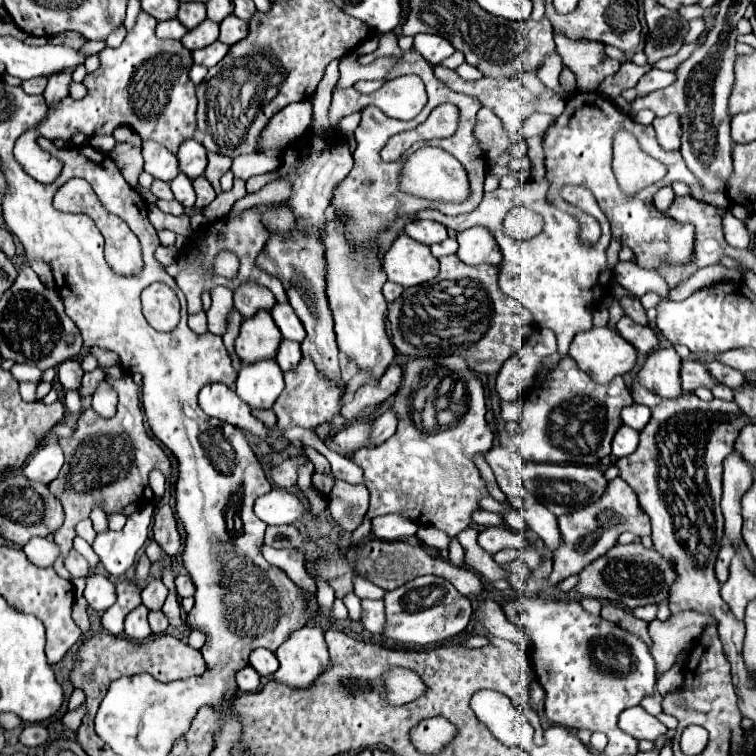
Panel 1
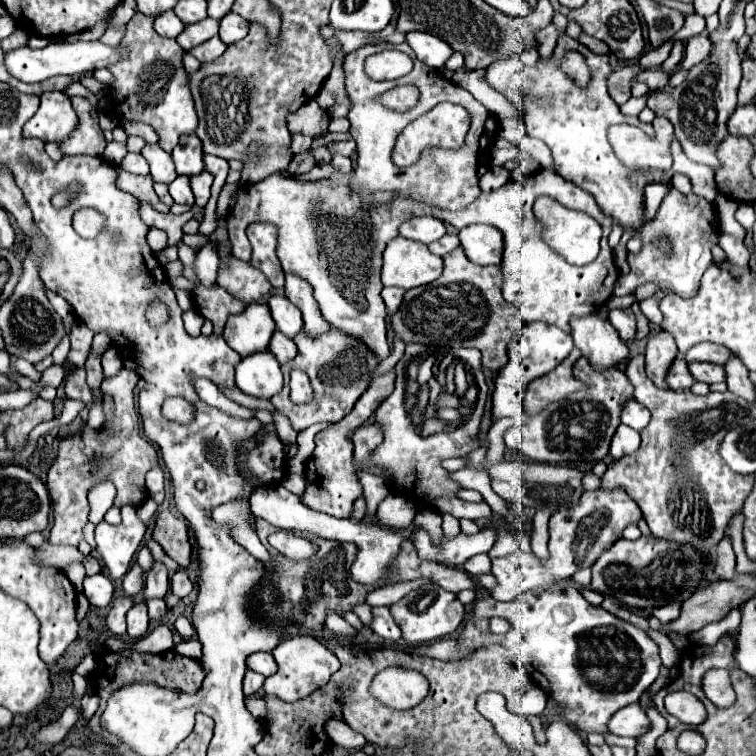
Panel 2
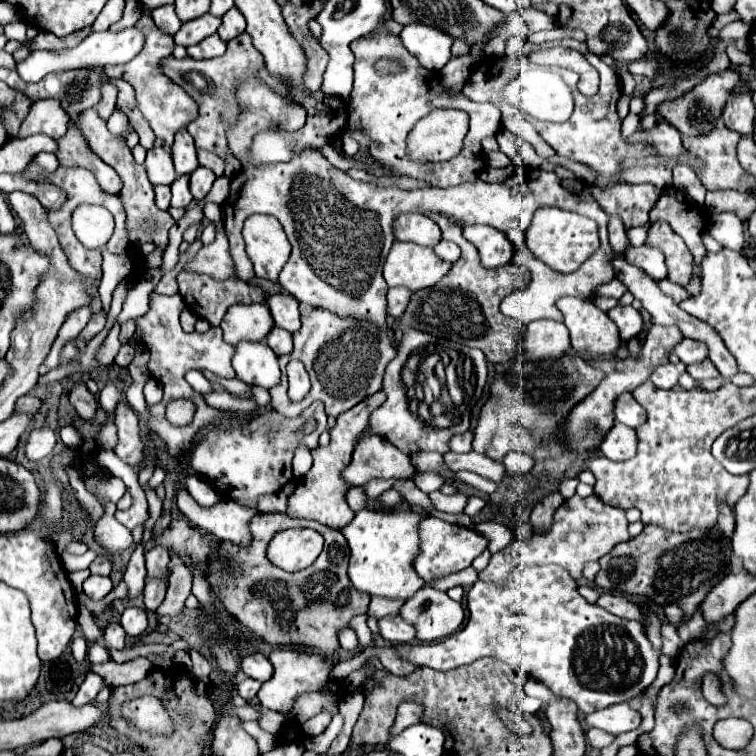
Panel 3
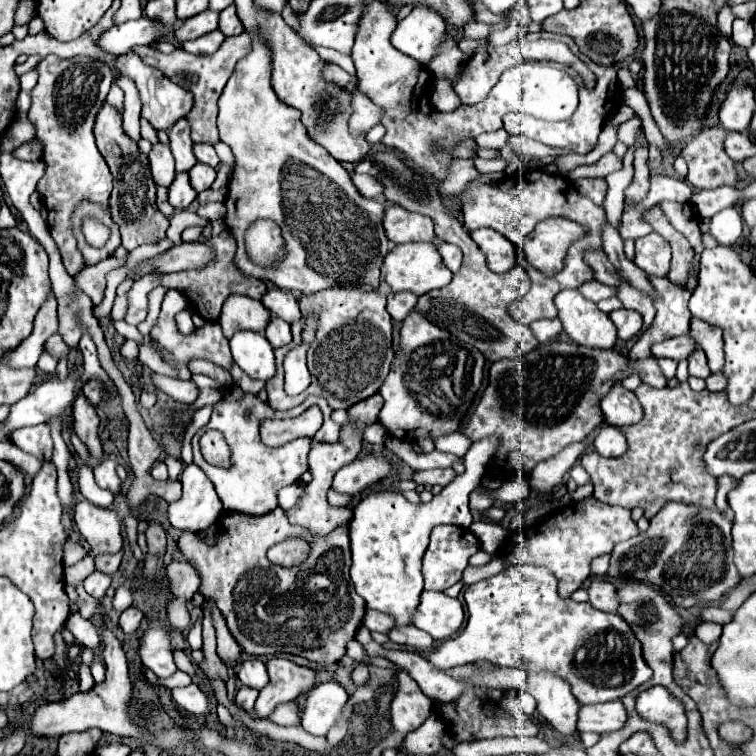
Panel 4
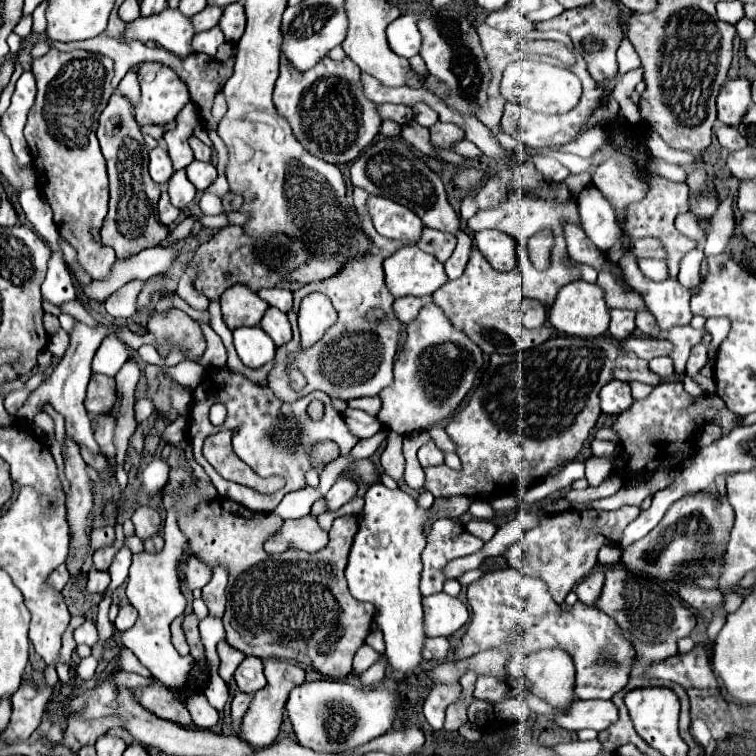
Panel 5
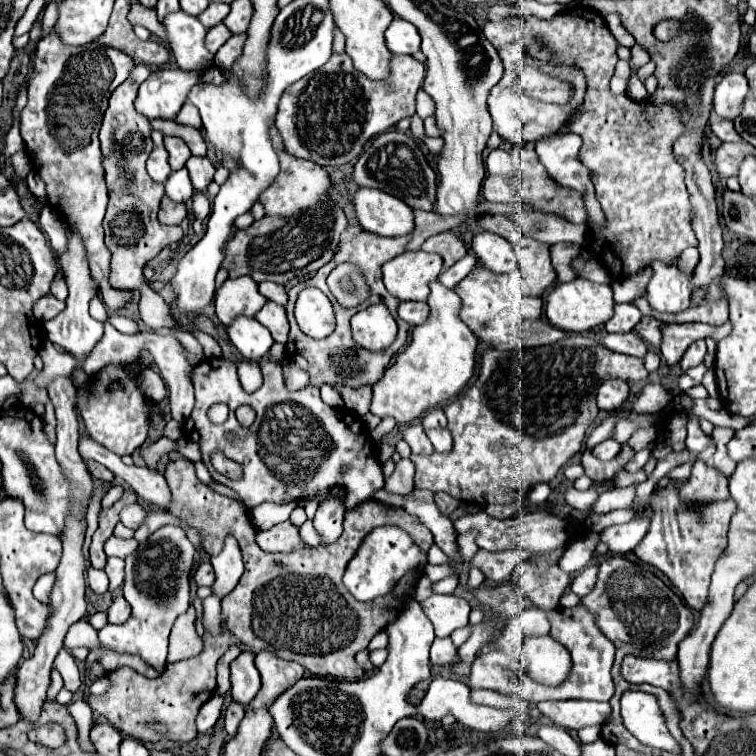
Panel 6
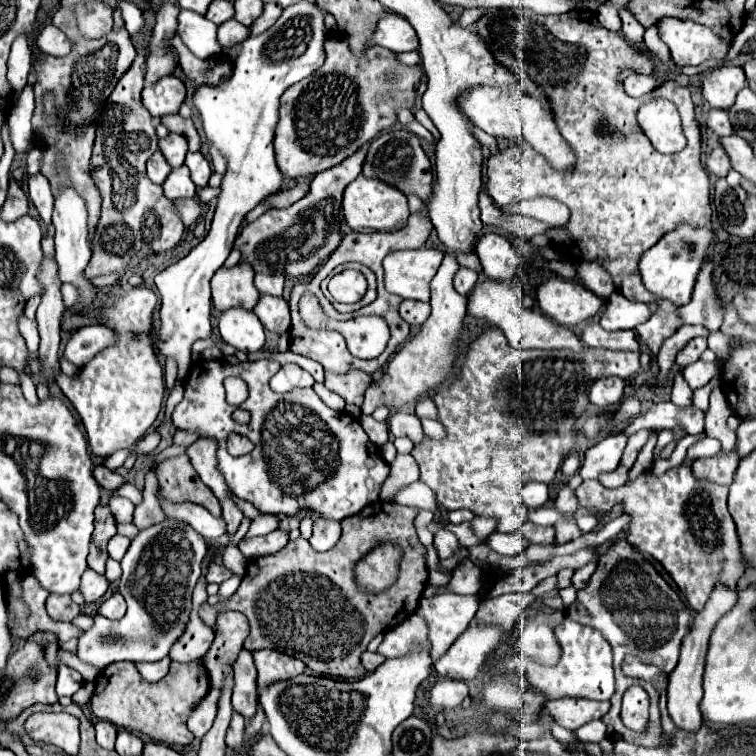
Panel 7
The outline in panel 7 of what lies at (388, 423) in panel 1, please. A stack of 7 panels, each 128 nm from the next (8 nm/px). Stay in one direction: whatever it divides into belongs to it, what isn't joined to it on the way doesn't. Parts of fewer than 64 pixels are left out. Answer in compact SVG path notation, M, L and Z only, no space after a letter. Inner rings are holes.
M318 516L314 520L314 532L312 532L312 538L310 538L310 544L314 550L318 552L326 552L330 550L338 538L340 538L340 522L338 520L328 520L328 518L322 518Z

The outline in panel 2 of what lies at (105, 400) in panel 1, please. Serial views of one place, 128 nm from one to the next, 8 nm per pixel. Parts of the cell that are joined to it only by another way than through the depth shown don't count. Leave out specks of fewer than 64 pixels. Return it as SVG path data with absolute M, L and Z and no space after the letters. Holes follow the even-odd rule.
M94 402L90 406L90 414L88 414L88 422L86 422L90 428L100 428L104 424L104 410L102 410L102 404L100 402Z

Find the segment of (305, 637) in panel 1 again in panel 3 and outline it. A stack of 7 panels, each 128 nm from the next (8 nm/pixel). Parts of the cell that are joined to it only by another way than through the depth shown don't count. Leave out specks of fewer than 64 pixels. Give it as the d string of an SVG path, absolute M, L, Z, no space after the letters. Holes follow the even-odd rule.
M278 648L270 654L270 662L274 666L274 674L268 682L262 684L262 688L258 692L258 700L264 708L270 708L270 710L276 710L282 714L286 714L294 706L298 696L302 696L306 692L322 690L328 684L330 672L332 672L332 666L324 656L296 652L296 650L280 650Z

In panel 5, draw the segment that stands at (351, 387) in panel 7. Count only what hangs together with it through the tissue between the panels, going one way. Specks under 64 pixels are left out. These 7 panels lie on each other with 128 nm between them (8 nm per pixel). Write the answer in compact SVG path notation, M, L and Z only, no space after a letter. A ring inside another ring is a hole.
M374 396L374 398L356 398L356 400L350 400L348 402L350 408L364 410L364 412L368 412L372 416L376 416L380 412L380 404L382 404L382 400L378 396Z

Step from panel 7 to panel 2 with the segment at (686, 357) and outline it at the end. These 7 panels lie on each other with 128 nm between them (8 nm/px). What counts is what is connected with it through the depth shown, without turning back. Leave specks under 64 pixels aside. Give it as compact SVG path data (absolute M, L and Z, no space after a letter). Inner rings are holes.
M692 362L690 364L690 372L692 372L692 376L698 382L706 382L706 384L724 382L726 380L724 368L722 366L716 366L716 364L710 364L710 362Z

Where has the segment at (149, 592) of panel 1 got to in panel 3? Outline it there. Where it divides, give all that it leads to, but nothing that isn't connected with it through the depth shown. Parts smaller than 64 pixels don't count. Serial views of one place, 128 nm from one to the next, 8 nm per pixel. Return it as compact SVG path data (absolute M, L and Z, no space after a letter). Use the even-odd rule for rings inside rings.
M154 546L152 550L146 552L146 568L148 568L148 576L160 576L160 572L168 570L168 562L170 562L170 554L166 548L162 546Z

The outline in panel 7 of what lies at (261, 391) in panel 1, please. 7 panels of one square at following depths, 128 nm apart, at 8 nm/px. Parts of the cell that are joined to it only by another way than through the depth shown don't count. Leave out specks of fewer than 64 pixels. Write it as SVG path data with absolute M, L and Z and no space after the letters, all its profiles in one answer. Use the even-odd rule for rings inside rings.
M230 308L220 316L220 336L224 342L242 352L258 352L264 348L266 334L262 322L254 312L244 308Z

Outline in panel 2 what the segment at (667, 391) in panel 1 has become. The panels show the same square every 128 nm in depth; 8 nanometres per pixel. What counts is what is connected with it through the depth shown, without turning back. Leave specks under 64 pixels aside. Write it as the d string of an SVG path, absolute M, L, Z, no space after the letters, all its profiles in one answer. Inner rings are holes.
M660 332L654 338L648 340L646 346L646 374L648 378L662 390L670 390L666 384L668 368L672 366L674 358L678 354L676 342L668 332Z

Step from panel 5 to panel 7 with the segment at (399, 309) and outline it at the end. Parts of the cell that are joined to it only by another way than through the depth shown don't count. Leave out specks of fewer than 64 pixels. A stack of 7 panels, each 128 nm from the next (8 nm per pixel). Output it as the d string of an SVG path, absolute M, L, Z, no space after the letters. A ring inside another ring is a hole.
M402 300L402 304L400 304L400 316L408 324L422 326L426 322L426 318L430 316L430 304L416 302L416 300Z

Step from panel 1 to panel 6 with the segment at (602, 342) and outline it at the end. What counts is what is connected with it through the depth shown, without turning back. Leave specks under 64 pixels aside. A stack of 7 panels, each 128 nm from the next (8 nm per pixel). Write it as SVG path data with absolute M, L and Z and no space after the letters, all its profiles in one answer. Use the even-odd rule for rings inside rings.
M576 278L568 284L556 284L546 298L546 316L552 326L564 332L588 332L612 318L612 288L608 284L596 284L586 278Z

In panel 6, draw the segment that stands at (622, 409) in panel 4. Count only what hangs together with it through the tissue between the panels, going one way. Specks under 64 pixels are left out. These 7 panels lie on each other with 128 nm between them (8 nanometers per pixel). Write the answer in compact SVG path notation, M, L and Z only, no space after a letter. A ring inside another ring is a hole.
M606 380L598 386L598 408L600 410L618 410L630 396L628 382L624 380Z

